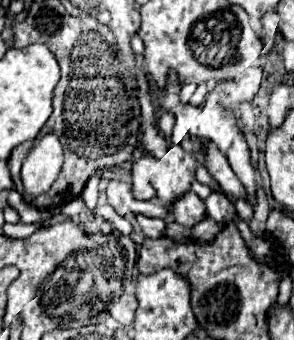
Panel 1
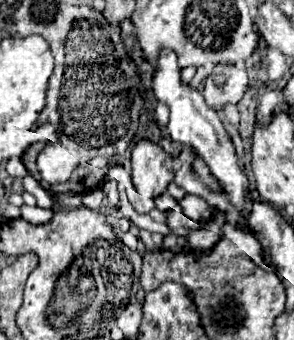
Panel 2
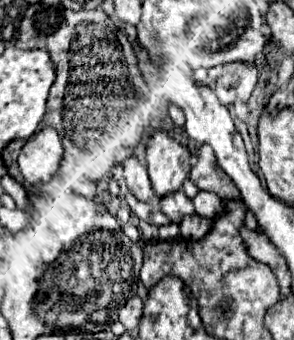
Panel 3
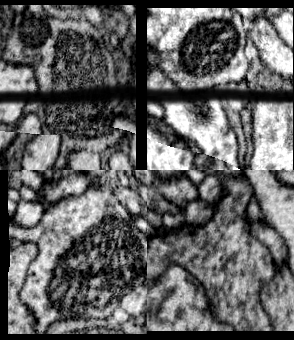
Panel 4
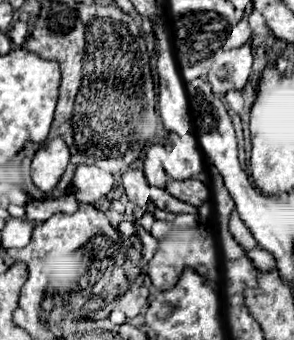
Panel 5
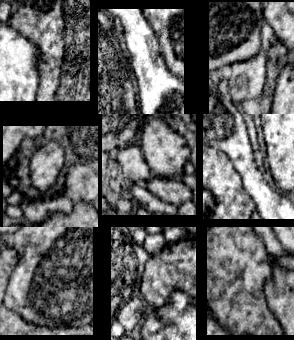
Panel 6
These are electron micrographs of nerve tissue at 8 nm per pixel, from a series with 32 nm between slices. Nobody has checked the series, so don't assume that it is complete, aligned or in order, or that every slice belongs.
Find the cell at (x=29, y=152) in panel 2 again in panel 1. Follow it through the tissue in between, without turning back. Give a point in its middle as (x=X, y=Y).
(x=94, y=111)

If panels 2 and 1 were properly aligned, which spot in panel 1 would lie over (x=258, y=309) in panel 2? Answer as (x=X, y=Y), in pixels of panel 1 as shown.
(x=251, y=297)

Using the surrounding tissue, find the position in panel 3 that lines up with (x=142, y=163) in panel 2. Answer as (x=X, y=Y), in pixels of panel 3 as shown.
(x=158, y=160)

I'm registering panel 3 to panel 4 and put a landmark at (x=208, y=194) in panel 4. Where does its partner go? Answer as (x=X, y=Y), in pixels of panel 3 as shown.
(x=202, y=208)

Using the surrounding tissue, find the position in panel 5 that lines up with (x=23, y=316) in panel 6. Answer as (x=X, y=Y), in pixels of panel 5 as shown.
(x=34, y=332)

